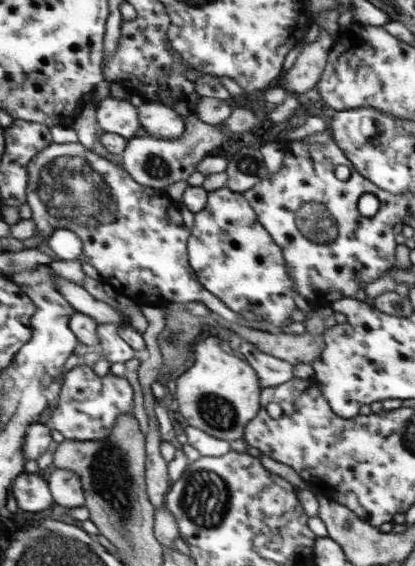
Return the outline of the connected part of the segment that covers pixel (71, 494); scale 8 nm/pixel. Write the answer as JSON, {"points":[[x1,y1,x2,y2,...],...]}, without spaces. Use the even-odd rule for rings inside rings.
{"points":[[57,469,49,478,56,505,68,510,87,505,84,484,76,472]]}

